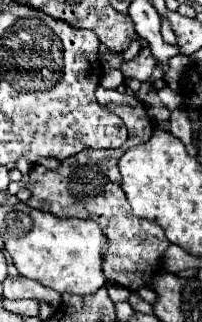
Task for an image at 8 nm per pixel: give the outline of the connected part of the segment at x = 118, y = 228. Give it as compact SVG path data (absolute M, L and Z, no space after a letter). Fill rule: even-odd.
M97 87L97 101L103 107L115 109L115 107L133 107L135 109L135 129L129 129L129 139L121 149L111 149L111 151L81 151L79 155L73 155L65 161L55 171L47 171L41 165L35 165L29 171L29 189L31 197L27 201L29 207L53 213L55 217L77 217L77 219L91 219L95 221L103 235L107 235L109 245L105 249L105 263L103 263L103 273L109 279L109 283L117 283L129 291L137 291L143 285L151 285L153 275L161 267L161 259L169 247L169 241L163 233L163 229L149 221L135 217L125 193L121 191L121 173L117 167L119 157L125 153L129 145L139 145L145 143L151 133L153 133L153 121L147 115L145 105L127 93L119 91L109 91L103 87ZM127 273L147 273L147 281L127 281L123 275Z

